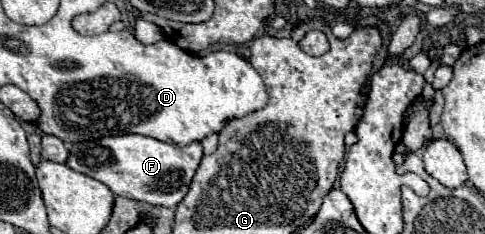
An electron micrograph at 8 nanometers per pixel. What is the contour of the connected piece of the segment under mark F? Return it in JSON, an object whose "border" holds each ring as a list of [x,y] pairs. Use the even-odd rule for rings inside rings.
{"border":[[[118,135],[72,145],[68,167],[104,183],[120,197],[144,201],[150,205],[176,207],[188,193],[200,161],[202,145],[198,141],[190,143],[188,147],[178,147],[144,135]]]}

